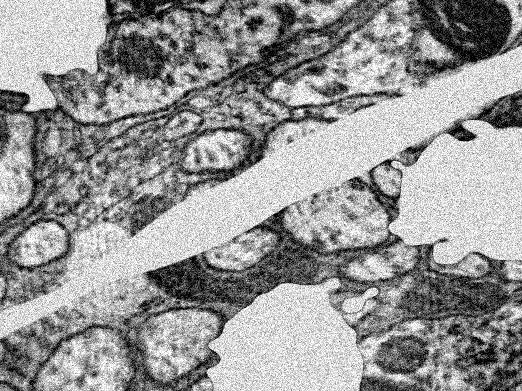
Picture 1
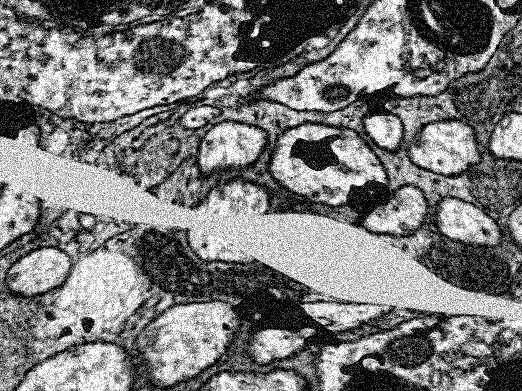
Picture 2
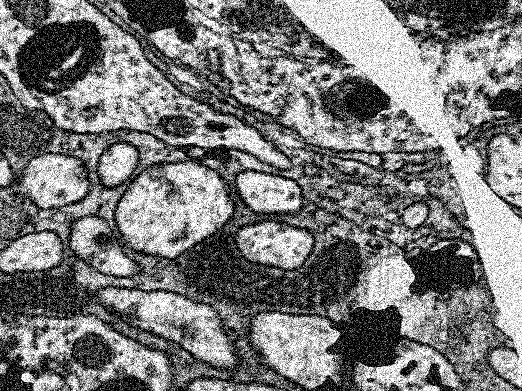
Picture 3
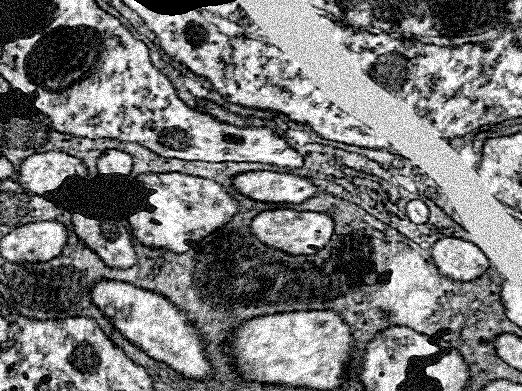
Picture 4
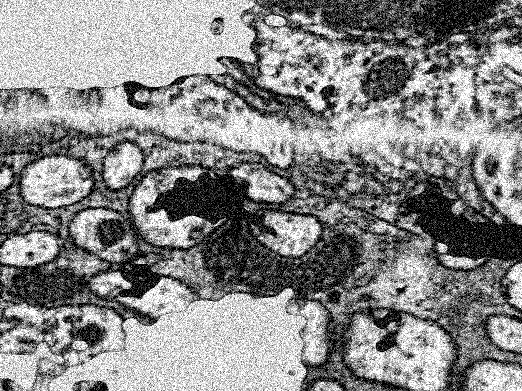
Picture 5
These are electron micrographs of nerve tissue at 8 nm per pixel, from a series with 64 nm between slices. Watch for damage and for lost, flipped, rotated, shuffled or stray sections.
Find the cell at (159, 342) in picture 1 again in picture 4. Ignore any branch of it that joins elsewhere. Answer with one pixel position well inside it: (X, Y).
(311, 351)

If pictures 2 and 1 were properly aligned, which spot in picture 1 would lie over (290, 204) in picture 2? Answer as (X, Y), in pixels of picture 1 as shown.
(294, 248)

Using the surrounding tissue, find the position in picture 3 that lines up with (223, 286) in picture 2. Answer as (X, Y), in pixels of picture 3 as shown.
(277, 296)

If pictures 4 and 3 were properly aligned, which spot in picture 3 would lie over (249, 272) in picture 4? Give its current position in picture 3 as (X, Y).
(238, 279)

